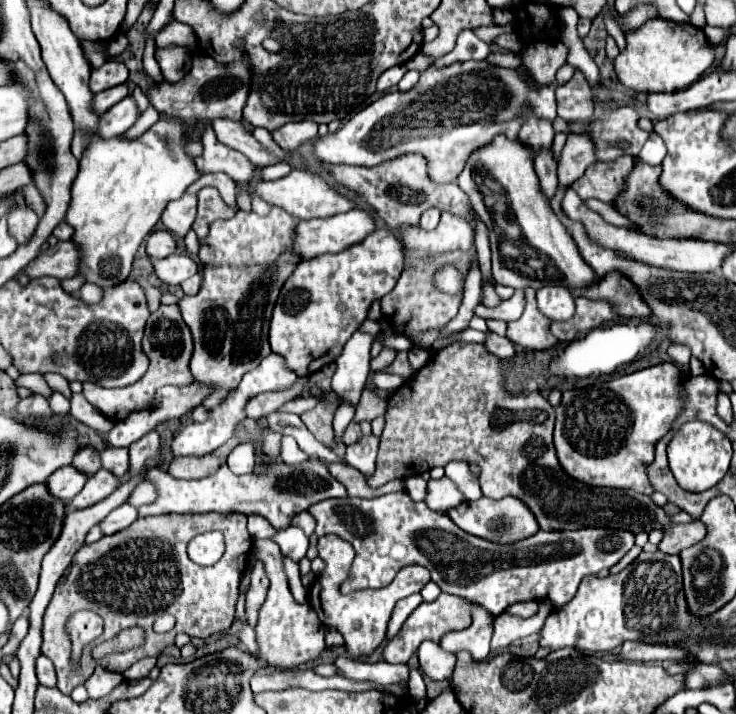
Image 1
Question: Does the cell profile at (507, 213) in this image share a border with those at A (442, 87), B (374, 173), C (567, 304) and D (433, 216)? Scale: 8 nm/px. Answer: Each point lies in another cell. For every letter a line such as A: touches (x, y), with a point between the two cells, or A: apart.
A: touches (484, 148)
B: touches (465, 193)
C: touches (553, 284)
D: apart

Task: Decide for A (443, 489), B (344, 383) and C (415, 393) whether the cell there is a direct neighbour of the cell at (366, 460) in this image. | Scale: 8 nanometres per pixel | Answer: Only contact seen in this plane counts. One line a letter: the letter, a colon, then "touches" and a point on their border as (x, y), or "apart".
A: apart
B: apart
C: touches (376, 458)

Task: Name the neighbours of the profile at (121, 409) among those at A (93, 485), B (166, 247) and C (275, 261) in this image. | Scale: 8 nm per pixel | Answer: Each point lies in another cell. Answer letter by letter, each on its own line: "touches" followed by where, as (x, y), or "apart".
A: apart
B: apart
C: touches (192, 340)

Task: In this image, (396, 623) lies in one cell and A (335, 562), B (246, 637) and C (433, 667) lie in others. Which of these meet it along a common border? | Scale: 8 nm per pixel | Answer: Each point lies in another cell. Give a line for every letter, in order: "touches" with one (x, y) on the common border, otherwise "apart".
A: touches (393, 608)
B: apart
C: apart

